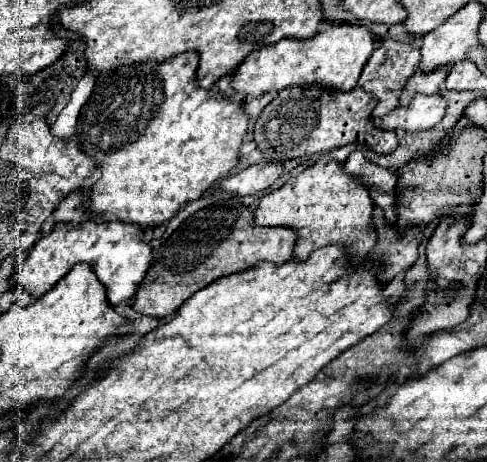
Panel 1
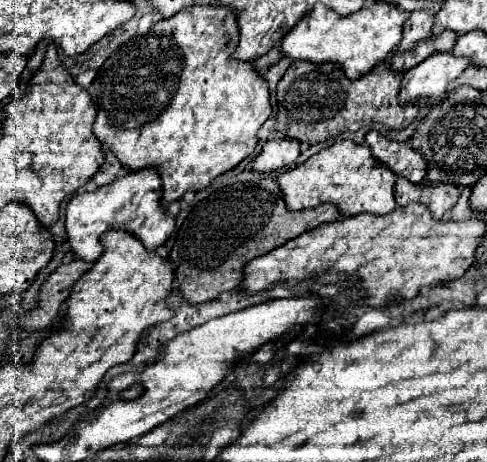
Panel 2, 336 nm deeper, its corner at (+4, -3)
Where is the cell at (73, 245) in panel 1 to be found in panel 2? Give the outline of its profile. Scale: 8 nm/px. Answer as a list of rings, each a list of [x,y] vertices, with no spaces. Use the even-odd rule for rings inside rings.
[[[144,167],[138,171],[130,171],[128,175],[116,179],[110,185],[98,187],[96,191],[78,193],[68,201],[66,213],[66,233],[72,253],[86,261],[96,261],[104,245],[100,243],[100,235],[108,229],[126,229],[132,231],[138,239],[142,239],[144,247],[150,251],[162,245],[174,231],[176,217],[168,213],[162,205],[162,181],[156,167]]]

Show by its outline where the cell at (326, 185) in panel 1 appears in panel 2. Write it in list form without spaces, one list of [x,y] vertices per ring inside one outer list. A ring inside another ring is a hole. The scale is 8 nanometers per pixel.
[[[348,139],[340,143],[336,141],[334,145],[312,155],[306,163],[280,173],[276,179],[282,187],[288,209],[306,209],[322,203],[334,203],[342,211],[342,215],[348,217],[364,211],[374,215],[386,215],[396,207],[396,175],[372,155],[368,145]]]

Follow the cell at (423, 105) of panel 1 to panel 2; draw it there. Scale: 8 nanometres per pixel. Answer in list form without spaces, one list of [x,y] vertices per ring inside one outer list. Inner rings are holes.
[[[454,53],[430,55],[420,65],[404,73],[400,101],[406,103],[416,97],[442,97],[448,83],[454,81],[468,65],[470,59],[456,57]]]

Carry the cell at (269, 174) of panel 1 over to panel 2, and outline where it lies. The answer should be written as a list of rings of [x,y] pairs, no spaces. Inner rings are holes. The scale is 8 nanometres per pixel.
[[[274,139],[266,141],[262,153],[254,159],[254,169],[260,173],[272,173],[278,169],[292,167],[300,155],[300,141],[296,139]]]

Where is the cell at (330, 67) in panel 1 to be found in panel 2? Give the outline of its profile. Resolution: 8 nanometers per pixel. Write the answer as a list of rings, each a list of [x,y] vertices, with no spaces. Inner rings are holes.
[[[382,1],[370,3],[346,17],[336,15],[336,11],[320,3],[282,39],[282,51],[290,59],[304,59],[310,63],[340,63],[344,73],[356,79],[372,71],[378,63],[386,61],[386,57],[398,47],[406,19],[406,11]]]

